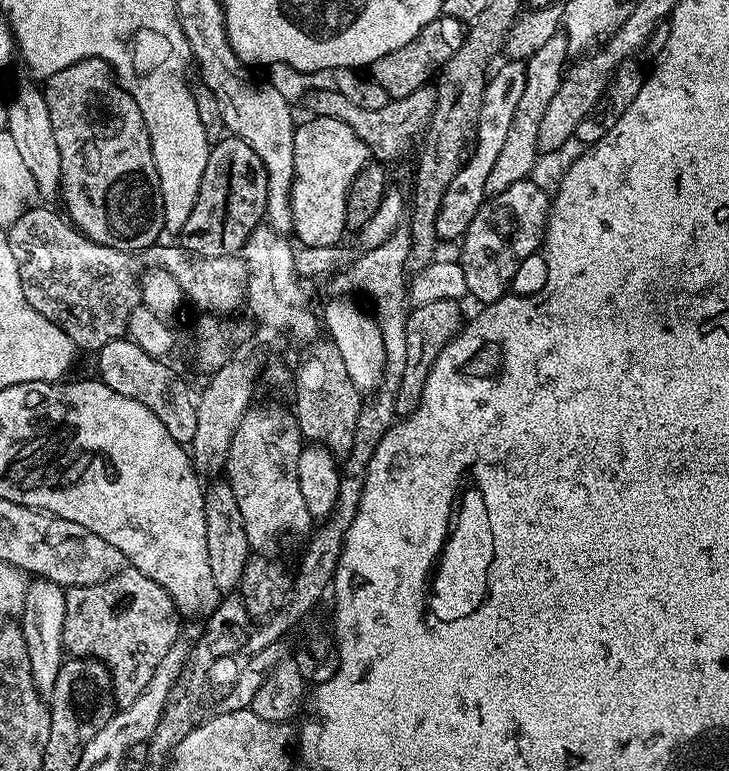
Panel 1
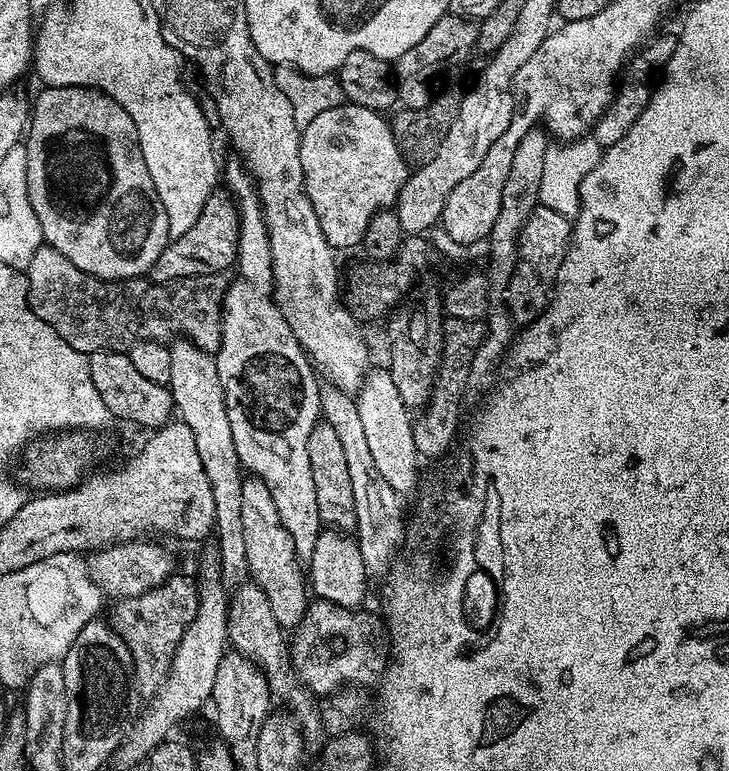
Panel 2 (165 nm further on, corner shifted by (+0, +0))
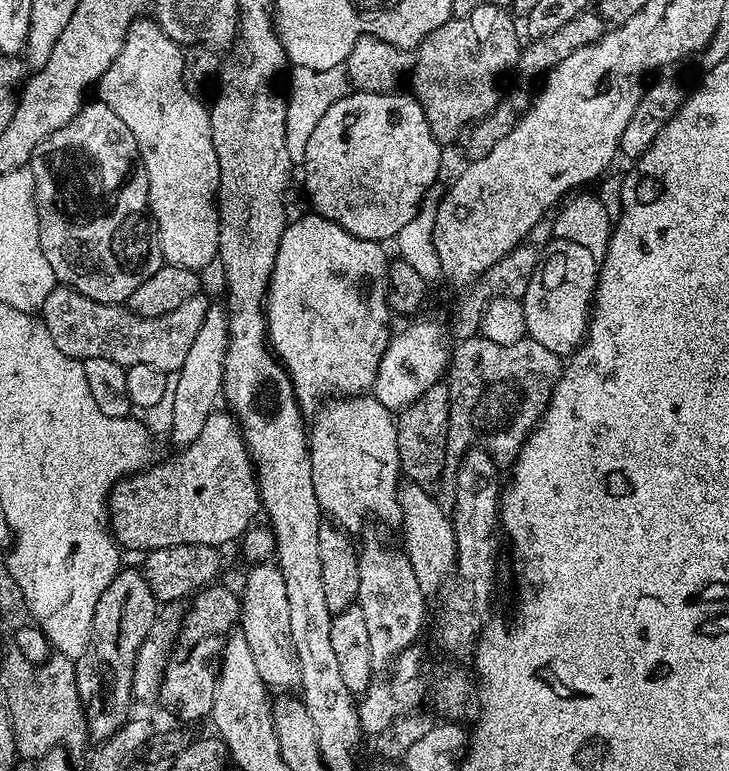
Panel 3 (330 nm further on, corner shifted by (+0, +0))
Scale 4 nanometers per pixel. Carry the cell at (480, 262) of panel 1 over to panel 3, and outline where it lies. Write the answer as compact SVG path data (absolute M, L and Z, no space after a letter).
M555 238L549 241L544 249L539 249L536 269L522 298L526 314L526 336L546 346L546 350L555 356L568 358L584 343L588 334L588 317L596 291L598 260L577 242Z

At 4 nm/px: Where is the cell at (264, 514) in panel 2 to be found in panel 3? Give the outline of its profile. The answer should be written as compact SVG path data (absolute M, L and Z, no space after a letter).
M275 562L253 564L247 569L248 581L244 584L240 601L240 623L242 635L250 642L254 654L254 666L262 674L262 682L269 689L292 688L300 683L300 667L290 634L290 602L286 599L286 582Z

